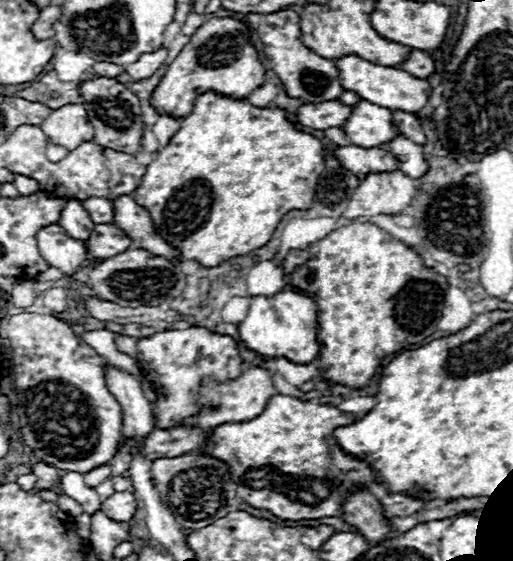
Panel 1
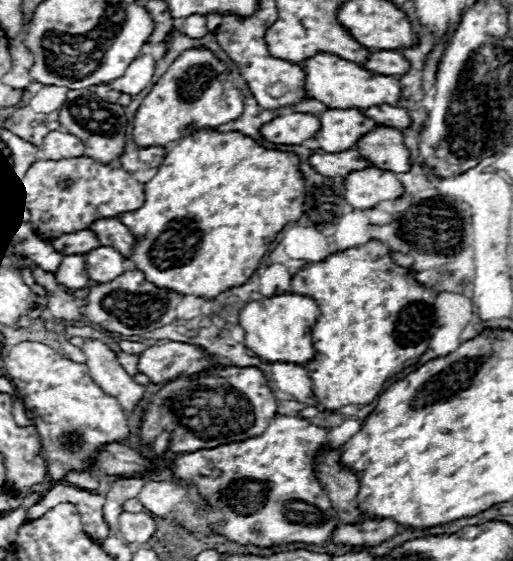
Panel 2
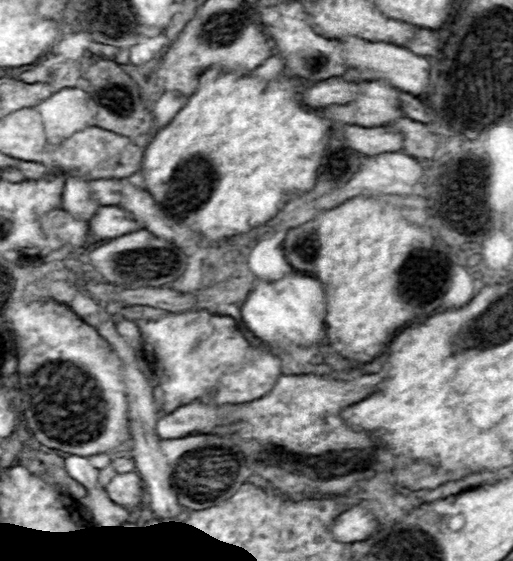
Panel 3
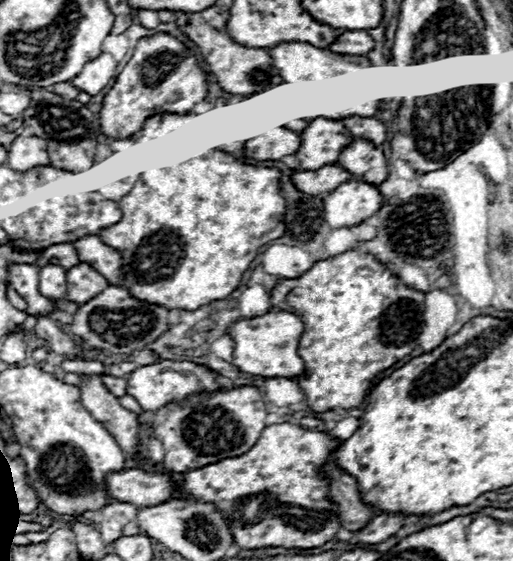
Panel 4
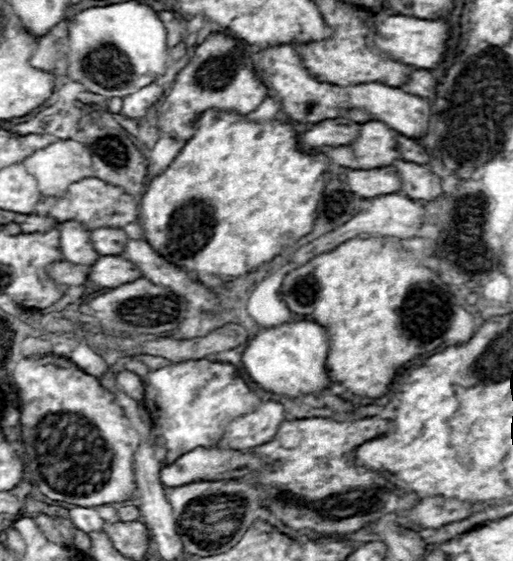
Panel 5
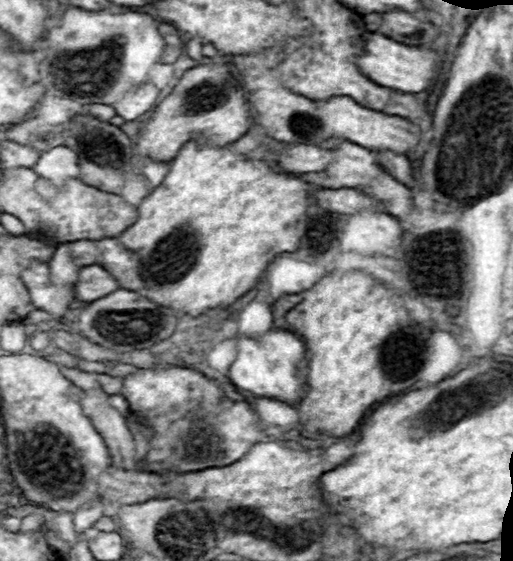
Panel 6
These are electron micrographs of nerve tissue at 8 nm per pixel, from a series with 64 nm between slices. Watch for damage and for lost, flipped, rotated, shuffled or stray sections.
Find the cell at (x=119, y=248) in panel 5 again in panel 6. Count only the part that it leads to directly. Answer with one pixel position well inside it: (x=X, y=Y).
(x=85, y=252)

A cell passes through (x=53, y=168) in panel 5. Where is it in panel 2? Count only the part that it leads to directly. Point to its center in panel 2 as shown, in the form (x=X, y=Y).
(x=58, y=146)

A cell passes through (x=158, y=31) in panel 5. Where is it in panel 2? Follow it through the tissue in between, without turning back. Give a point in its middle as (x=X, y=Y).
(x=77, y=41)

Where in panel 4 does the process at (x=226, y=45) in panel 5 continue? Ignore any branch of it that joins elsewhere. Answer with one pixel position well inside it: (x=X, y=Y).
(x=164, y=76)

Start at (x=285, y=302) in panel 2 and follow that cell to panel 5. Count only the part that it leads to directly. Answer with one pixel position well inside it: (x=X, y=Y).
(x=292, y=361)

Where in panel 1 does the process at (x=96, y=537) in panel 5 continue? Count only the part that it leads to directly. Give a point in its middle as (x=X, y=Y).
(x=105, y=535)

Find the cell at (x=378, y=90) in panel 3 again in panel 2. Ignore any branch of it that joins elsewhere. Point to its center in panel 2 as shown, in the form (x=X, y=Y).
(x=341, y=130)

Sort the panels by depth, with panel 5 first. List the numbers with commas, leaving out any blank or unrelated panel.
5, 3, 1, 6, 4, 2

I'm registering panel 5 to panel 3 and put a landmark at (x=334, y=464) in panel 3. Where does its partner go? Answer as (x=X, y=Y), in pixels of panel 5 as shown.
(x=339, y=507)

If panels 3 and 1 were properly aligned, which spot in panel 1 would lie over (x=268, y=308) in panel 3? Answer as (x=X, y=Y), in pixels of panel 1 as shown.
(x=267, y=328)

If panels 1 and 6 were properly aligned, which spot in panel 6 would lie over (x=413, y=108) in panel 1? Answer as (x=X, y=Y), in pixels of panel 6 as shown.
(x=404, y=152)

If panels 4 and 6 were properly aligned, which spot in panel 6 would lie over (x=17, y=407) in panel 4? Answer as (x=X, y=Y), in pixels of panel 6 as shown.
(x=8, y=393)

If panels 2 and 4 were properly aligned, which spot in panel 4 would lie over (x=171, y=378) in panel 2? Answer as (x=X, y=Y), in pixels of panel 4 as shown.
(x=157, y=397)

